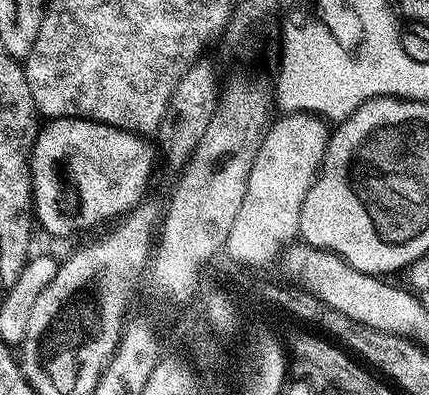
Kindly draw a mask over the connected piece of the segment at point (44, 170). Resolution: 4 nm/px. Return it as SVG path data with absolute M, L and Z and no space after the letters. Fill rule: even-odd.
M49 119L37 133L29 169L33 173L33 209L36 222L49 235L73 235L85 231L120 211L129 211L145 195L153 171L155 147L148 138L120 131L94 119Z

